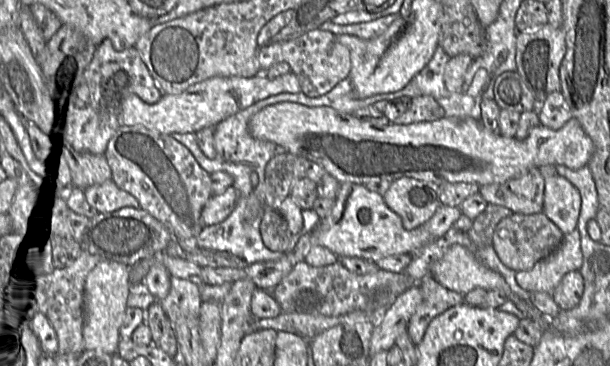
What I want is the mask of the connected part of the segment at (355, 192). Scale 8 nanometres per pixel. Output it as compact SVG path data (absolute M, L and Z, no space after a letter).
M341 183L332 211L327 217L321 219L312 232L300 237L294 250L286 252L277 260L257 262L243 269L202 267L201 276L204 283L210 285L249 279L257 289L270 291L282 282L298 262L304 260L314 245L326 247L338 257L356 257L374 262L392 255L413 255L430 242L443 236L461 215L459 207L441 205L426 223L416 229L406 230L401 217L387 206L383 196L368 190L362 184Z

